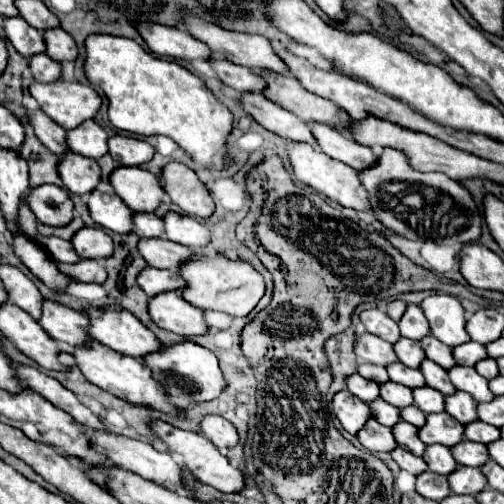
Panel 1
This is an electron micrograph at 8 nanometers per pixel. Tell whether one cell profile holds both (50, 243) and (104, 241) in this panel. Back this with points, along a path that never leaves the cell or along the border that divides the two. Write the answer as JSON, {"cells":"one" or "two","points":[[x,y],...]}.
{"cells":"two","points":[[70,241],[72,243],[73,249],[76,251],[76,254],[78,254],[78,256],[81,259]]}

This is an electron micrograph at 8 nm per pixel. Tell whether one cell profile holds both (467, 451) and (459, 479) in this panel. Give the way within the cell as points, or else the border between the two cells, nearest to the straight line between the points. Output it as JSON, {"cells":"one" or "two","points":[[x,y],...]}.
{"cells":"two","points":[[459,465],[474,468],[480,467]]}

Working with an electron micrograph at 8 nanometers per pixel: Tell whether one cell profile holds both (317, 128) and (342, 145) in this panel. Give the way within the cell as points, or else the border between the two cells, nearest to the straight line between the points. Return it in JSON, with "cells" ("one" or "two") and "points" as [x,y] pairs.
{"cells":"one","points":[[330,138]]}

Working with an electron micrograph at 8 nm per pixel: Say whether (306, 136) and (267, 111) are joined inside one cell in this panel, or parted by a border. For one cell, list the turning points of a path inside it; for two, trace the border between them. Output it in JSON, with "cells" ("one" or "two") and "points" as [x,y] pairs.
{"cells":"one","points":[[287,122]]}

